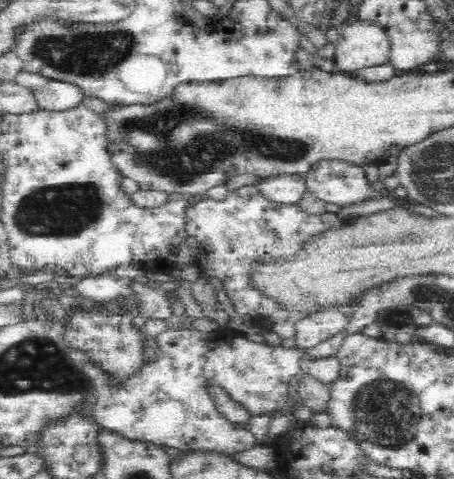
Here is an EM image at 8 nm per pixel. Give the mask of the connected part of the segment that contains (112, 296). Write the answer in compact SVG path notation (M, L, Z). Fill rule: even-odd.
M98 275L98 277L85 278L80 281L77 291L92 302L118 301L128 299L133 295L133 287L136 285L130 277L118 277L118 275Z

